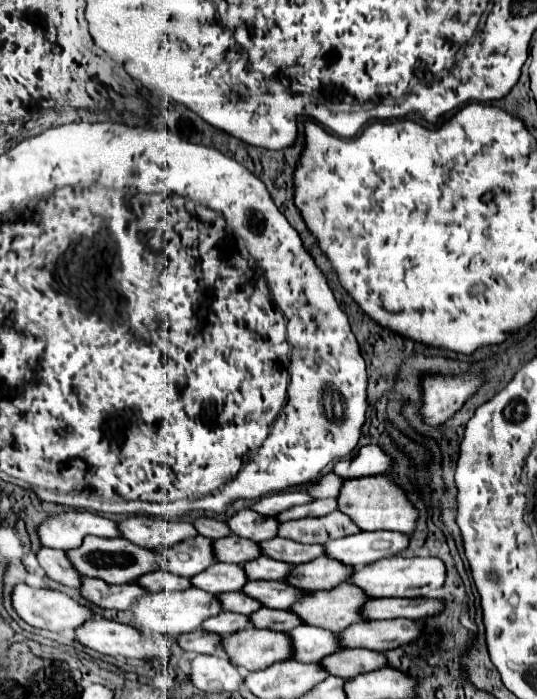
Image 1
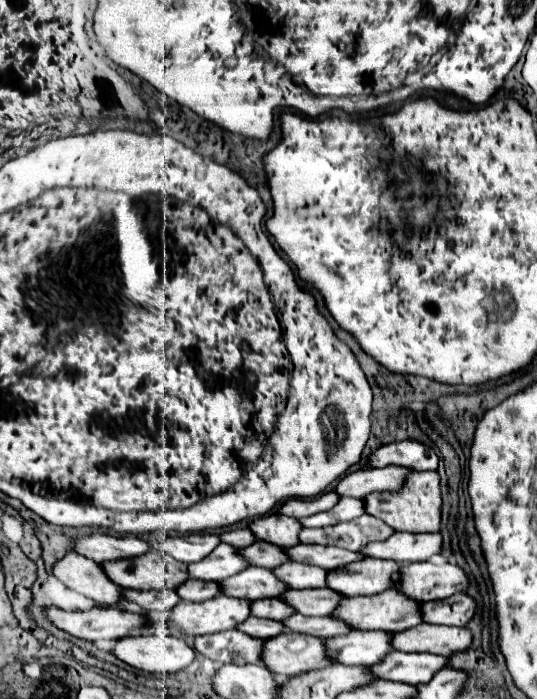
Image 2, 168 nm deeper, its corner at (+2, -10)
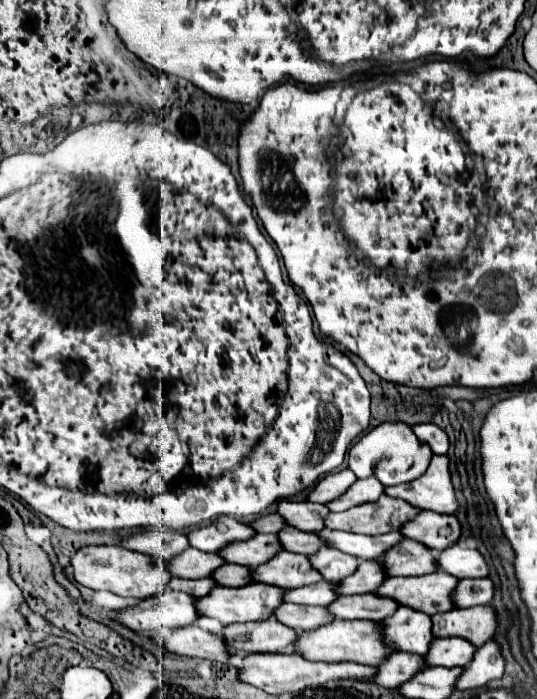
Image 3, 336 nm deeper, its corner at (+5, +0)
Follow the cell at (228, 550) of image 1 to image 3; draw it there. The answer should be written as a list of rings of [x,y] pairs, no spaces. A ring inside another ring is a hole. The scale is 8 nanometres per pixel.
[[[287,526],[277,536],[281,538],[281,544],[285,546],[285,550],[293,550],[293,552],[299,552],[299,554],[311,556],[319,548],[325,546],[325,540],[321,540],[317,532],[303,532],[303,530],[293,528],[293,526]]]

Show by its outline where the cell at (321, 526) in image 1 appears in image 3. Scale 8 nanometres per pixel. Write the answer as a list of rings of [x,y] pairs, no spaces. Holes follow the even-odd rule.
[[[383,494],[377,502],[353,506],[345,512],[331,512],[329,518],[325,518],[325,526],[331,530],[375,536],[375,534],[385,534],[389,530],[399,530],[419,512],[421,508],[415,508],[401,498],[391,498]]]

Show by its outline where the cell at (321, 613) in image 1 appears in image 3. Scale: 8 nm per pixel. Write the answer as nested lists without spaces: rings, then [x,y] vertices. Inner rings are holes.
[[[433,572],[425,576],[395,576],[381,584],[375,594],[385,594],[397,598],[403,606],[413,606],[415,610],[425,610],[427,614],[439,614],[453,610],[451,594],[457,588],[459,578],[447,572]]]

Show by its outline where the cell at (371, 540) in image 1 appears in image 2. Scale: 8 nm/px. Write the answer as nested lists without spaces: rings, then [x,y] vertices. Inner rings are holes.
[[[394,532],[384,542],[366,544],[360,552],[366,558],[380,558],[380,560],[396,560],[398,564],[404,562],[424,562],[430,560],[434,554],[440,552],[442,538],[440,534],[406,534]]]

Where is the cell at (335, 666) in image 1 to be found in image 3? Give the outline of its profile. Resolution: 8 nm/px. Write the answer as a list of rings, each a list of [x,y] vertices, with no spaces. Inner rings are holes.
[[[437,638],[433,642],[433,650],[425,658],[429,658],[429,666],[467,666],[473,660],[477,646],[465,638]]]

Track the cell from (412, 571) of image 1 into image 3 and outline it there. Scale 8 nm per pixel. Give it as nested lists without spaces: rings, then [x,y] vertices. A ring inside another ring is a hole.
[[[453,544],[447,550],[439,552],[437,562],[441,562],[439,570],[449,572],[457,578],[489,576],[489,566],[487,566],[483,554],[473,548],[461,548],[459,544]]]

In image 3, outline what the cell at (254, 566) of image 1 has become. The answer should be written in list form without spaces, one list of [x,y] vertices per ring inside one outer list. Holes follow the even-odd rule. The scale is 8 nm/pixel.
[[[321,548],[311,558],[313,558],[313,566],[317,566],[317,570],[321,570],[323,578],[329,578],[333,582],[339,582],[339,580],[351,576],[359,566],[357,558],[353,558],[351,554],[345,554],[341,550],[335,550],[335,548]]]

